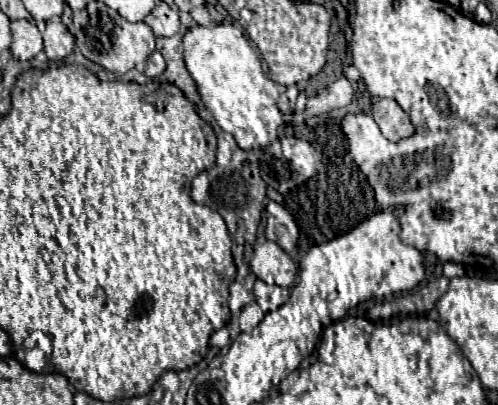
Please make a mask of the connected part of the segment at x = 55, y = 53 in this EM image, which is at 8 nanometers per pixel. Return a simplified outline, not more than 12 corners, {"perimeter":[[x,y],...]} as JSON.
{"perimeter":[[60,21],[44,31],[48,59],[64,59],[74,51],[74,35]]}

